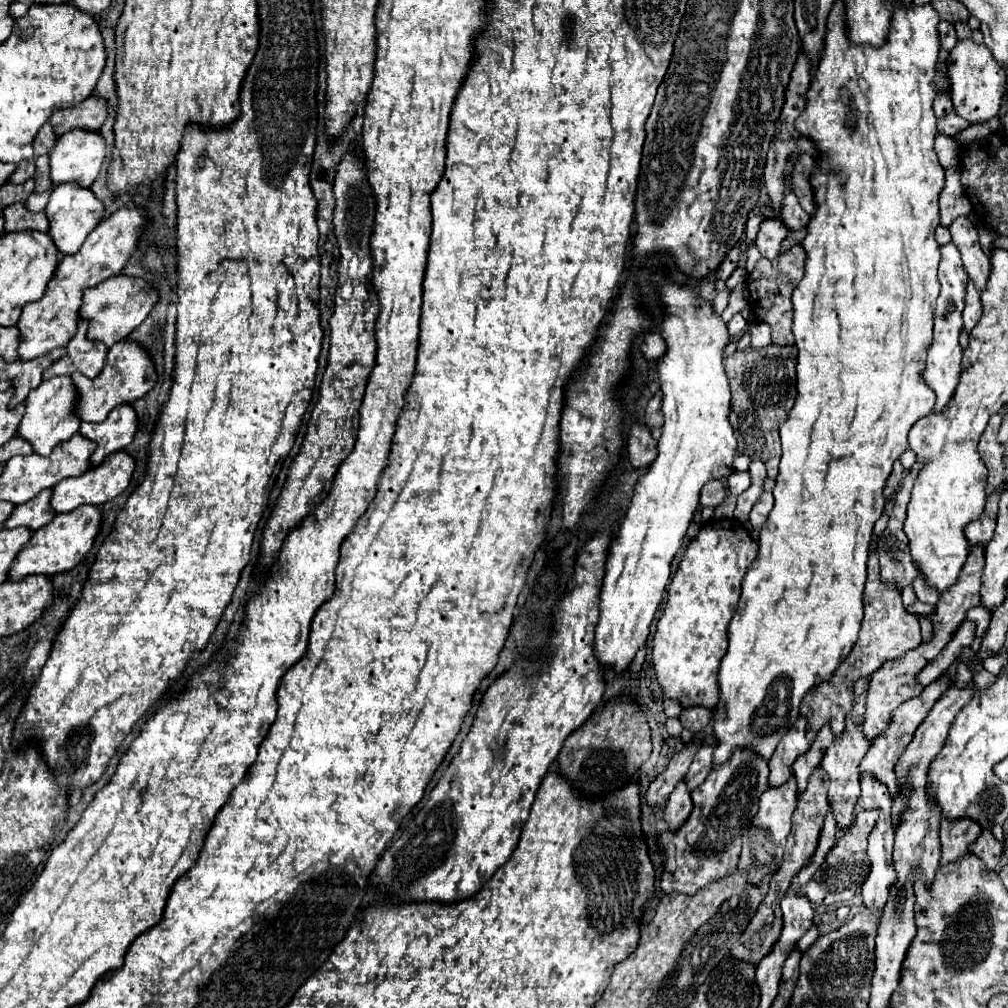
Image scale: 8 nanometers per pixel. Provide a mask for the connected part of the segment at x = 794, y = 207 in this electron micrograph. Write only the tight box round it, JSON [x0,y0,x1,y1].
[782,191,810,231]

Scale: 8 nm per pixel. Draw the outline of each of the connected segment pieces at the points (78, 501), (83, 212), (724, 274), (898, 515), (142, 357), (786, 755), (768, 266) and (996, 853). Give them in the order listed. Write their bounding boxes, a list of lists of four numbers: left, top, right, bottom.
[[52,451,136,513],[46,183,104,255],[716,247,740,279],[878,463,920,589],[72,339,158,423],[768,717,810,787],[746,243,806,345],[970,831,1002,871]]

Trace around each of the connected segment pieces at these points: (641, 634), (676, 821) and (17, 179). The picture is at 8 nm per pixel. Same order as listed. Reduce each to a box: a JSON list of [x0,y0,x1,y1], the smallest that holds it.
[[594,275,736,675],[664,781,692,833],[10,159,36,183]]

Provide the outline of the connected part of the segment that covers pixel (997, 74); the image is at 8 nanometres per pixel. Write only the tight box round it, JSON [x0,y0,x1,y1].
[948,41,1004,125]

